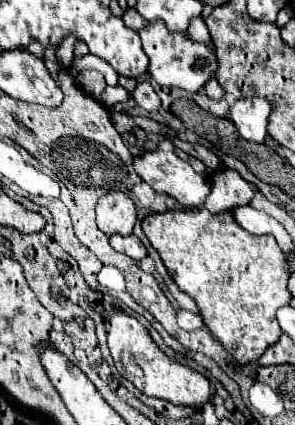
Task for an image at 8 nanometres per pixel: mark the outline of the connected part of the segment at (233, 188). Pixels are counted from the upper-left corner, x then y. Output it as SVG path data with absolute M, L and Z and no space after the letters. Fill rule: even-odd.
M216 170L210 178L210 194L204 208L212 214L222 214L238 206L246 206L252 198L252 184L248 184L236 170Z

